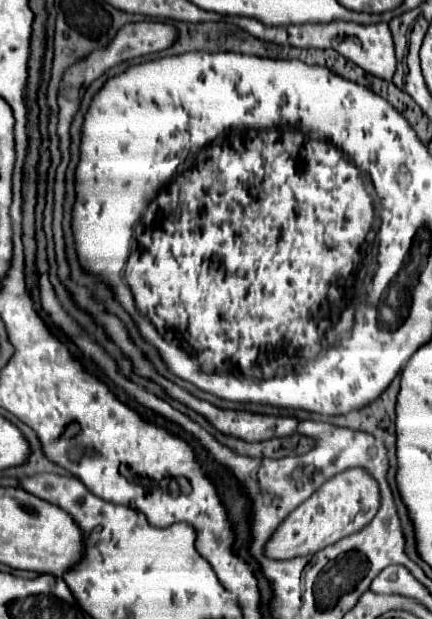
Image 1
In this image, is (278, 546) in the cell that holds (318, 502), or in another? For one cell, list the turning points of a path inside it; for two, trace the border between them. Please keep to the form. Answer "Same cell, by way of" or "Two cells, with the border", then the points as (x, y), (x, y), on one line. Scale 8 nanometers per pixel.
Same cell, by way of (305, 519), (300, 539)

